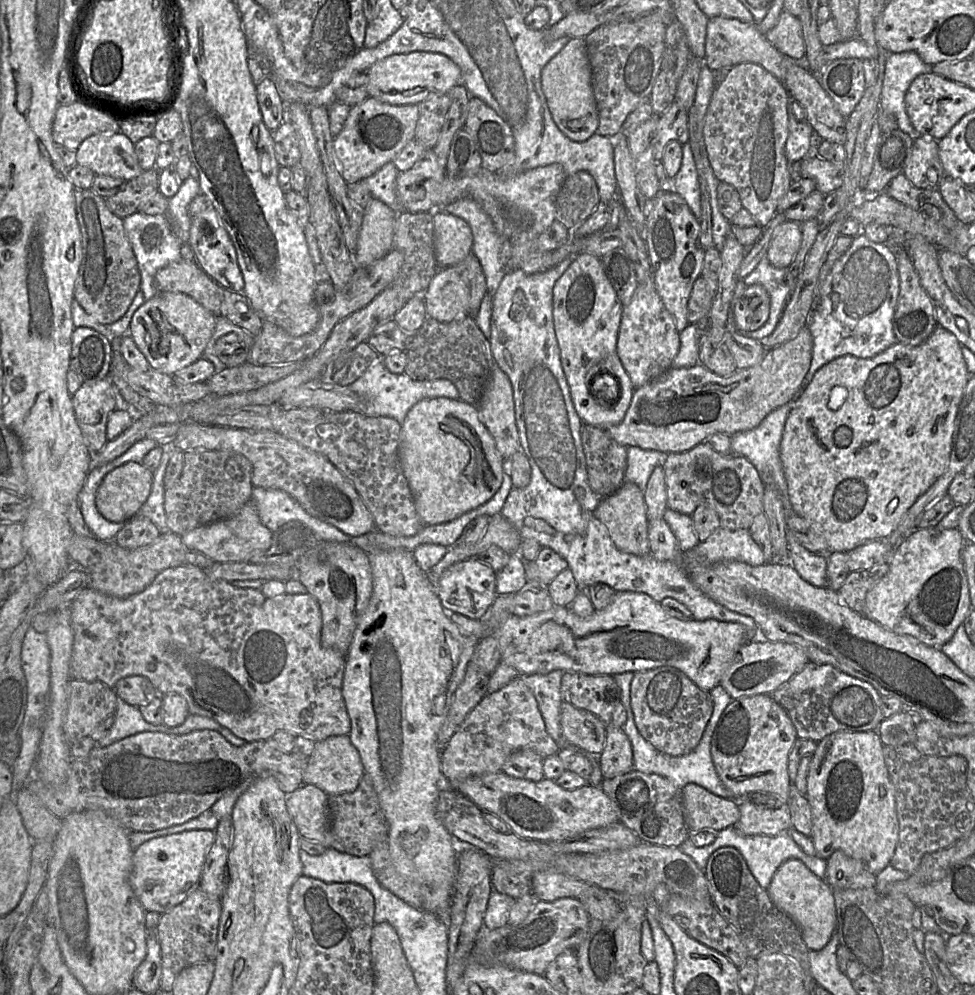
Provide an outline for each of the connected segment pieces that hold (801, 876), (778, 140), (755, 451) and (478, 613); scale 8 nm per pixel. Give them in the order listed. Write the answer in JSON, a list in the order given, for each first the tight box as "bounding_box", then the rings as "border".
[{"bounding_box":[767,859,837,950],"border":[[[788,859],[774,873],[767,888],[773,904],[799,927],[809,950],[821,950],[829,942],[837,925],[835,900],[831,886],[815,875],[802,861]]]},{"bounding_box":[703,64,792,226],"border":[[[737,64],[719,74],[719,81],[705,115],[703,137],[710,165],[720,182],[732,185],[739,193],[742,206],[766,226],[777,211],[777,205],[788,191],[792,179],[785,145],[789,134],[788,104],[790,95],[778,79],[758,64]]]},{"bounding_box":[731,401,792,518],"border":[[[792,401],[770,412],[754,429],[739,432],[731,436],[731,452],[733,454],[743,456],[747,460],[749,460],[757,469],[763,483],[765,485],[771,484],[775,486],[775,488],[779,492],[779,495],[783,502],[784,518],[786,517],[786,512],[788,515],[788,512],[792,511],[787,495],[787,482],[780,459],[780,444],[784,426],[791,407]]]},{"bounding_box":[434,558,497,620],"border":[[[477,558],[455,563],[434,583],[441,604],[448,613],[462,614],[474,620],[480,620],[486,615],[497,596],[496,572]]]}]

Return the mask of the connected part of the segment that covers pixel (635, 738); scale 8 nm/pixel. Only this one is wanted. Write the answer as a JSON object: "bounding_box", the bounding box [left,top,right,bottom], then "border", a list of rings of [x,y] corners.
{"bounding_box":[613,671,735,799],"border":[[[632,671],[624,672],[621,674],[613,675],[616,683],[621,689],[621,703],[626,709],[627,720],[622,726],[622,730],[626,733],[630,740],[633,751],[633,770],[637,770],[646,774],[657,774],[668,780],[670,780],[676,788],[681,790],[689,783],[697,784],[714,795],[720,796],[726,799],[735,799],[732,793],[725,788],[715,770],[712,757],[711,757],[711,739],[715,727],[726,707],[732,701],[731,696],[725,691],[725,689],[719,685],[715,686],[709,691],[713,701],[713,712],[711,718],[704,730],[703,736],[699,744],[690,753],[684,756],[672,757],[657,751],[654,746],[646,741],[639,733],[635,721],[633,711],[630,705],[630,685],[635,673]]]}

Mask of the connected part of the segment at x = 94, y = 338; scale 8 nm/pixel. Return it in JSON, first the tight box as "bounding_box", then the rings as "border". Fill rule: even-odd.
{"bounding_box":[70,327,112,382],"border":[[[87,327],[75,328],[70,369],[79,375],[82,382],[110,378],[112,358],[112,337]]]}

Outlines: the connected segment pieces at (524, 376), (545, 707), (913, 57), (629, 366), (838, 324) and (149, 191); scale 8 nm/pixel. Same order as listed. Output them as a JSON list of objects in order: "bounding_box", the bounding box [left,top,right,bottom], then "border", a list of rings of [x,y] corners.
[{"bounding_box":[251,197,766,641],"border":[[[467,197],[458,199],[456,201],[446,204],[444,207],[439,207],[439,210],[448,212],[452,215],[462,218],[464,221],[466,221],[468,223],[468,225],[470,226],[471,231],[472,231],[472,236],[473,236],[472,252],[478,258],[478,260],[481,264],[483,273],[485,275],[485,281],[486,281],[487,290],[488,290],[488,294],[486,294],[485,297],[483,298],[479,310],[475,313],[475,315],[473,317],[474,317],[474,320],[475,320],[477,326],[479,327],[480,331],[489,341],[492,363],[496,364],[504,373],[506,373],[506,375],[509,377],[509,380],[511,382],[511,385],[513,388],[513,399],[514,399],[514,405],[515,405],[515,420],[516,420],[516,425],[517,425],[518,434],[519,434],[519,442],[521,445],[521,450],[524,452],[524,454],[528,458],[530,467],[531,467],[531,478],[530,478],[529,484],[525,488],[513,487],[511,478],[508,475],[508,470],[507,470],[507,473],[505,474],[505,476],[503,478],[503,481],[502,481],[502,484],[501,484],[499,490],[487,502],[462,514],[461,516],[459,516],[458,518],[456,518],[452,521],[444,522],[444,523],[440,523],[440,524],[426,525],[416,535],[407,536],[407,537],[391,536],[391,535],[382,533],[382,532],[378,531],[377,529],[375,529],[367,534],[358,536],[358,537],[350,537],[350,536],[346,535],[345,533],[343,533],[338,528],[336,528],[335,526],[333,526],[329,523],[326,523],[318,518],[315,518],[312,515],[310,515],[309,513],[307,513],[303,509],[303,507],[287,492],[285,492],[283,490],[279,490],[279,489],[253,487],[252,492],[251,492],[251,502],[255,506],[262,524],[264,526],[266,526],[270,531],[273,532],[273,531],[276,531],[277,529],[279,529],[282,525],[284,525],[285,523],[287,523],[289,521],[293,521],[293,520],[300,521],[300,522],[304,523],[305,525],[307,525],[313,531],[313,533],[316,535],[316,537],[319,539],[319,541],[321,541],[321,542],[350,542],[350,539],[356,539],[357,544],[361,547],[361,549],[365,550],[366,553],[369,555],[369,554],[375,553],[375,552],[383,552],[383,551],[397,550],[397,549],[408,550],[408,551],[413,552],[419,545],[422,545],[422,544],[438,544],[438,545],[445,546],[449,549],[455,545],[455,543],[457,542],[459,537],[462,535],[462,533],[465,530],[465,528],[467,527],[467,525],[473,519],[477,518],[478,516],[482,516],[482,515],[487,515],[487,516],[491,517],[497,513],[501,513],[518,530],[518,532],[523,540],[524,539],[534,539],[541,545],[541,547],[549,547],[549,548],[553,549],[555,552],[557,552],[559,555],[561,555],[567,561],[569,568],[571,569],[571,571],[573,573],[575,581],[576,581],[578,587],[580,588],[580,591],[586,591],[587,588],[589,588],[590,586],[592,586],[595,583],[604,583],[604,584],[607,584],[608,586],[610,586],[613,590],[615,590],[615,592],[630,591],[630,592],[644,593],[644,594],[649,595],[651,598],[653,598],[658,603],[660,603],[666,597],[674,598],[675,600],[679,601],[680,603],[682,603],[683,605],[685,605],[687,607],[687,609],[692,614],[692,618],[695,620],[715,619],[715,620],[726,621],[726,622],[737,622],[737,623],[742,624],[748,630],[749,641],[758,638],[758,629],[757,629],[756,622],[753,620],[753,618],[746,616],[746,615],[739,614],[734,611],[731,611],[731,610],[727,609],[726,607],[720,605],[719,603],[715,602],[711,598],[709,598],[692,581],[692,579],[690,578],[690,575],[689,575],[689,571],[687,569],[687,566],[696,566],[696,565],[701,565],[701,564],[713,564],[713,563],[718,563],[718,562],[722,562],[722,561],[739,561],[739,562],[744,562],[744,563],[747,563],[750,565],[762,565],[762,564],[766,563],[765,558],[763,557],[763,551],[761,550],[759,545],[753,540],[753,538],[751,537],[751,535],[749,533],[749,530],[747,530],[747,529],[730,530],[730,529],[726,529],[723,527],[719,527],[711,535],[709,535],[705,540],[700,541],[692,549],[685,551],[684,557],[683,557],[684,564],[681,564],[680,562],[677,562],[677,561],[660,561],[660,560],[656,559],[655,557],[653,557],[651,554],[647,554],[645,556],[637,556],[637,555],[633,555],[633,554],[629,554],[629,553],[620,551],[615,546],[614,542],[612,541],[606,526],[603,523],[601,523],[598,520],[598,518],[596,518],[596,516],[595,516],[595,510],[600,501],[600,497],[591,489],[591,487],[589,486],[589,483],[588,483],[586,460],[585,460],[585,455],[584,455],[584,451],[583,451],[583,447],[582,447],[582,440],[581,440],[582,421],[578,417],[578,415],[575,411],[575,408],[573,406],[572,400],[571,400],[569,387],[568,387],[568,384],[567,384],[567,381],[566,381],[563,369],[562,369],[562,365],[561,365],[560,351],[559,351],[559,347],[558,347],[558,343],[557,343],[557,339],[556,339],[556,335],[555,335],[554,322],[553,322],[553,287],[554,287],[556,281],[567,270],[567,268],[573,261],[574,256],[567,257],[566,259],[561,261],[559,264],[557,264],[553,268],[551,268],[547,271],[544,271],[544,272],[526,274],[525,272],[523,272],[519,269],[512,270],[512,271],[506,271],[505,266],[503,266],[499,261],[499,252],[500,252],[502,243],[505,238],[503,238],[501,235],[499,235],[497,233],[490,217],[480,208],[480,206],[474,200],[472,200],[471,198],[467,198]]]},{"bounding_box":[520,670,581,751],"border":[[[553,670],[548,674],[524,674],[520,675],[524,684],[531,690],[537,700],[540,713],[543,717],[546,730],[553,740],[561,748],[571,748],[581,751],[564,738],[561,727],[561,693],[562,670]]]},{"bounding_box":[880,51,931,139],"border":[[[913,51],[888,54],[880,96],[880,107],[895,116],[898,128],[914,139],[920,137],[912,126],[905,109],[905,94],[920,74],[931,72],[931,67]]]},{"bounding_box":[617,274,680,389],"border":[[[651,274],[649,279],[638,282],[631,301],[623,306],[617,339],[618,357],[634,389],[646,385],[671,368],[679,348],[680,334],[657,293]]]},{"bounding_box":[804,233,899,385],"border":[[[863,233],[854,236],[846,252],[836,260],[820,288],[820,300],[806,324],[813,337],[812,360],[804,385],[825,364],[844,356],[873,358],[897,343],[893,330],[893,317],[899,295],[899,274],[893,248],[886,243],[870,241]]]},{"bounding_box":[106,170,159,219],"border":[[[159,170],[143,171],[138,177],[126,181],[122,190],[106,199],[109,210],[124,219],[135,212],[159,191]]]}]

